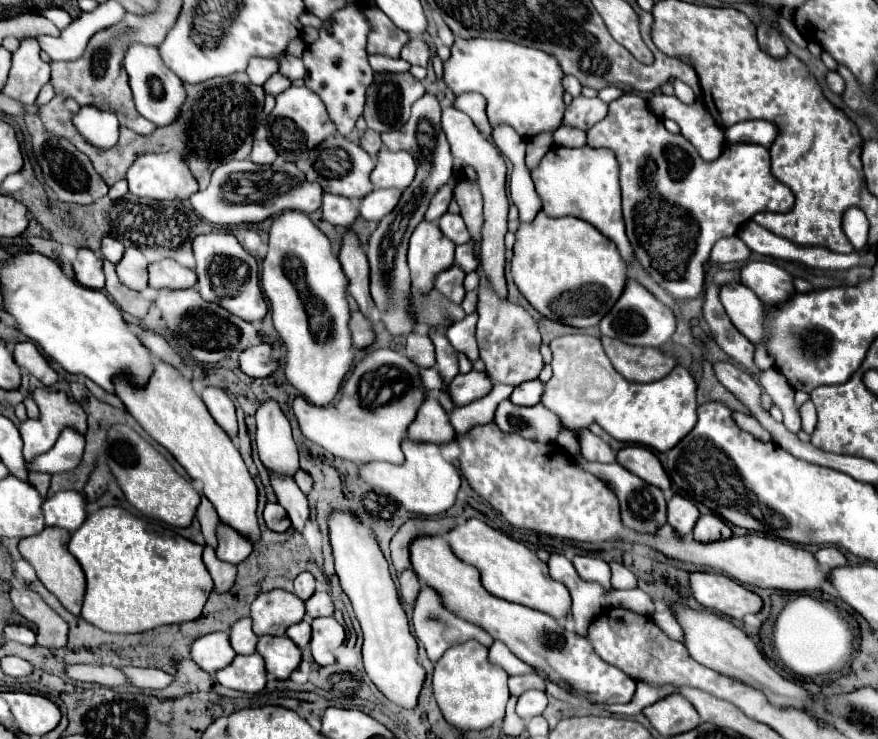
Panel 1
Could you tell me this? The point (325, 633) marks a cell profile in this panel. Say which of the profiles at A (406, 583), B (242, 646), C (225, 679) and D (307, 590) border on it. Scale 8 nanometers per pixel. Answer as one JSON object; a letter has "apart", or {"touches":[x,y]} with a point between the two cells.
{"A":"apart","B":"apart","C":"apart","D":"apart"}

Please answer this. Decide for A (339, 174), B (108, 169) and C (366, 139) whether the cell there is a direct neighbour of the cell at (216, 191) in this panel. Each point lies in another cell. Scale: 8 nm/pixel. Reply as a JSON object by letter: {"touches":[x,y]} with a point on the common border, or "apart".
{"A":{"touches":[319,184]},"B":{"touches":[220,165]},"C":"apart"}

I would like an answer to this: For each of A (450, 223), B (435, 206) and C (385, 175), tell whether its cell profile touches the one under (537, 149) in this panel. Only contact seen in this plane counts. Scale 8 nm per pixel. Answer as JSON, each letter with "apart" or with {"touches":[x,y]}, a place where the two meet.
{"A":"apart","B":"apart","C":"apart"}

